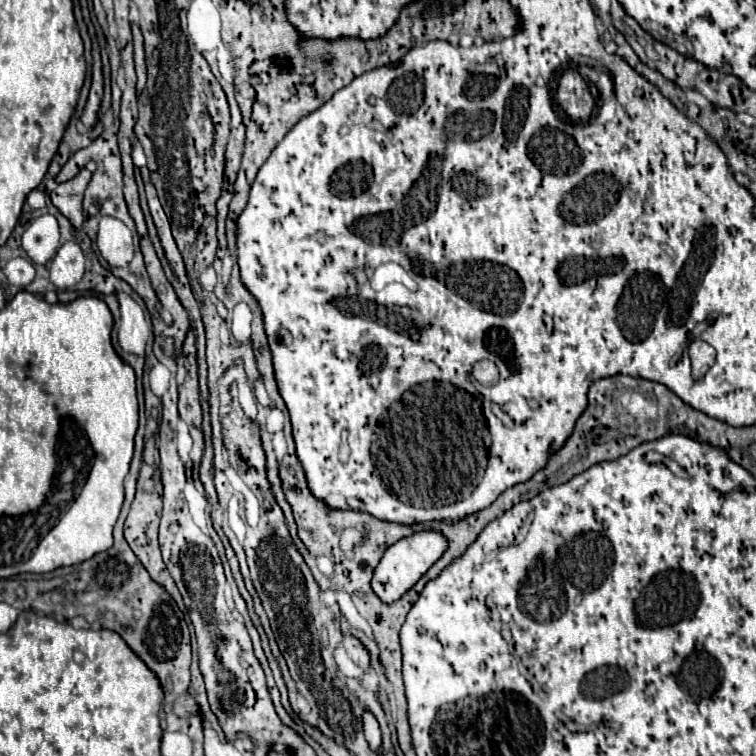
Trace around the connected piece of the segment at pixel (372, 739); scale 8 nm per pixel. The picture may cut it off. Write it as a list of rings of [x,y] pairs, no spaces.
[[[364,713],[364,735],[366,735],[366,741],[370,743],[370,747],[374,751],[380,751],[380,741],[382,741],[380,727],[378,727],[372,713]]]

